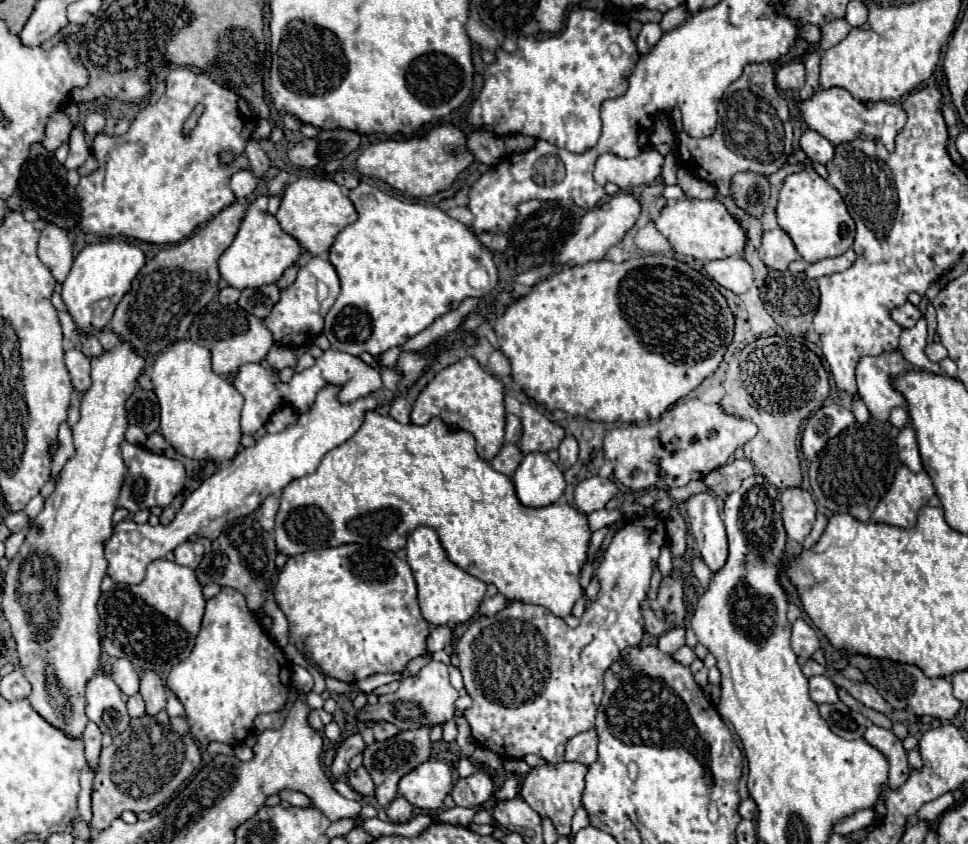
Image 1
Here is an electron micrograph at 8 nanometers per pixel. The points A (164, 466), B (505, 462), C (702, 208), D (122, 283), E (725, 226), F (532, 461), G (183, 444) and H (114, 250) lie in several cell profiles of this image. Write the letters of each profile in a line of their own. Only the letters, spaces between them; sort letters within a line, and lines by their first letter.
A
B
C E
D H
F
G

